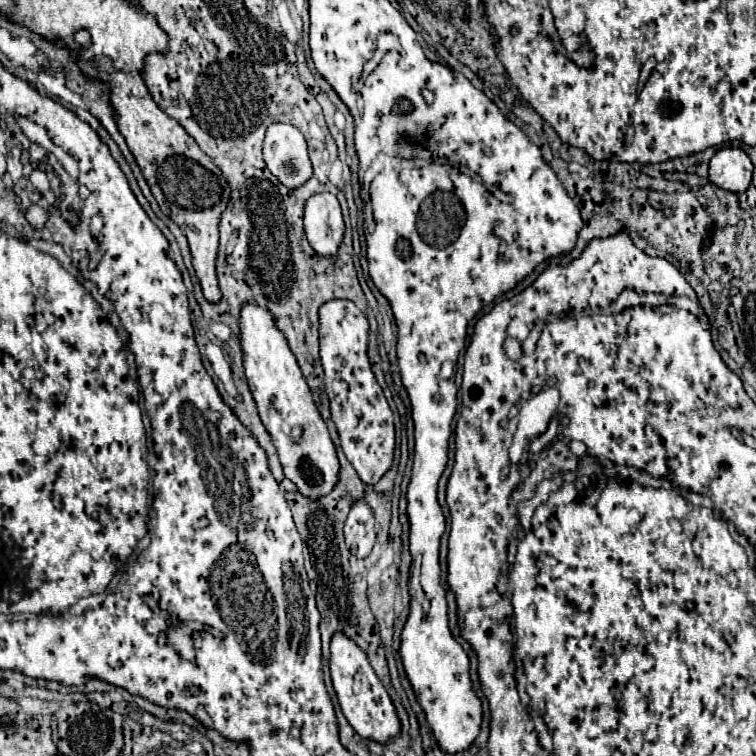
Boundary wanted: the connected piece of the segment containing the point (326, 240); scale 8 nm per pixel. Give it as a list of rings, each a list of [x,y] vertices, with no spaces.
[[[315,193],[305,201],[305,235],[321,257],[335,257],[343,243],[345,223],[341,205],[333,193]]]

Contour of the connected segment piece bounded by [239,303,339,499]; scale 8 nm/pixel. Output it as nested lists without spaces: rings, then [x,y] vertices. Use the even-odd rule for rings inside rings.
[[[247,303],[241,309],[239,339],[245,353],[245,375],[249,381],[249,389],[257,403],[261,421],[273,439],[287,479],[291,479],[297,485],[299,493],[307,495],[307,499],[321,499],[323,495],[329,495],[339,481],[339,459],[335,453],[335,445],[329,437],[325,421],[315,409],[311,391],[301,375],[297,359],[291,353],[283,333],[275,327],[271,313]],[[293,427],[303,429],[299,441],[291,441],[289,437]]]

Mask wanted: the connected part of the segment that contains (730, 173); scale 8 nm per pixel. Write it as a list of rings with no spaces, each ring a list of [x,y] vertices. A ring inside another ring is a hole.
[[[739,147],[719,149],[709,163],[709,181],[719,189],[741,193],[749,187],[753,163]]]

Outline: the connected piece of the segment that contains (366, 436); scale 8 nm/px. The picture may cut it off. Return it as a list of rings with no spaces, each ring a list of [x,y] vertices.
[[[329,301],[319,309],[319,317],[325,391],[331,401],[331,417],[341,437],[341,449],[365,483],[377,483],[393,465],[395,425],[393,411],[367,359],[367,317],[351,301]]]

